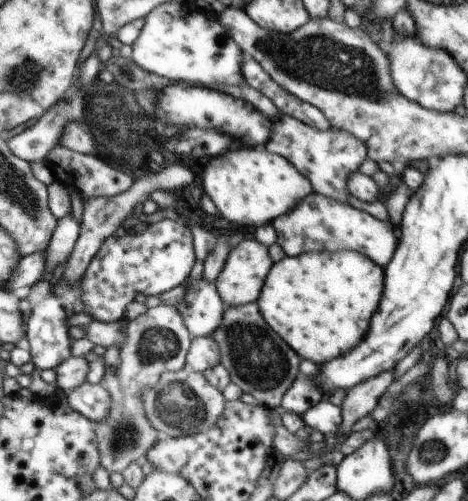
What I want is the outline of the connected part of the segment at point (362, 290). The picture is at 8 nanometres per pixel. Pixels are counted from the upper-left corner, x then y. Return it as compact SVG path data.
M307 252L274 263L256 303L271 329L302 360L323 365L363 341L381 293L383 268L361 252Z

